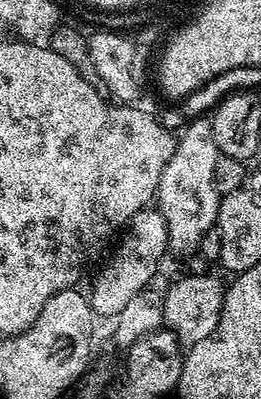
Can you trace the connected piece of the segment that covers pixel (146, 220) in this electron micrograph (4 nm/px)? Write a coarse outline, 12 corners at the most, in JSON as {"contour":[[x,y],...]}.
{"contour":[[130,218],[89,290],[98,317],[118,317],[168,251],[167,221]]}

